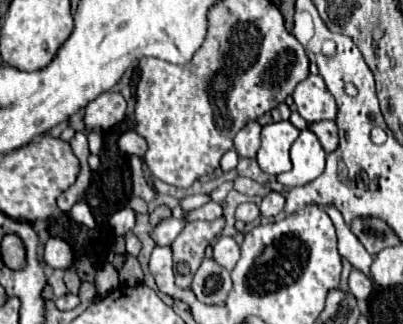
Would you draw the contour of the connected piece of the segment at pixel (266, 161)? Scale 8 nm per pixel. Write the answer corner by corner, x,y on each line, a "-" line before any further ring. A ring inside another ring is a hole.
291,121
269,123
261,131
261,147
257,151
257,163
267,175
279,175
291,169
289,149
299,137
299,129

